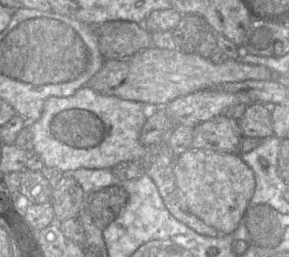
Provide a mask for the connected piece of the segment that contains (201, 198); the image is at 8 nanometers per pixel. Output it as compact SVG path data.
M190 148L176 158L173 173L195 216L220 234L231 234L237 229L256 188L254 172L240 154Z

